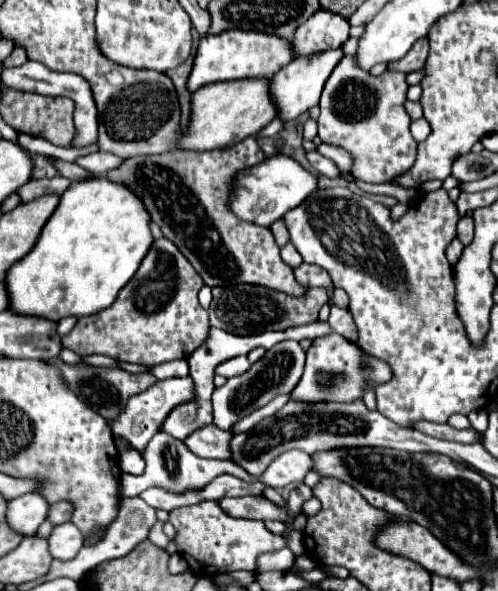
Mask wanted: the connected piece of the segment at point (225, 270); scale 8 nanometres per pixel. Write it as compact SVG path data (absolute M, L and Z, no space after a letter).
M250 136L232 148L202 154L170 150L164 154L126 158L118 168L108 170L106 178L126 186L142 200L162 234L182 250L208 286L248 282L270 286L286 294L304 294L306 288L298 286L292 268L280 258L272 232L234 218L226 208L228 190L236 172L262 162L262 156L264 152L256 138Z

